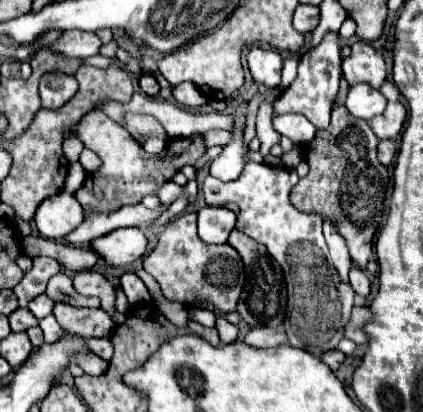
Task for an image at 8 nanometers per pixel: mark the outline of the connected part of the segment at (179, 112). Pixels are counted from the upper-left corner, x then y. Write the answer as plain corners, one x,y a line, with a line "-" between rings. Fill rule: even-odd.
135,91
131,101
127,103
119,103
119,101
103,101
99,103
95,109
99,111
105,111
107,117
111,117
113,121
121,123
123,121
123,113
127,111
133,111
133,113
149,113
153,117
157,117
161,121
161,125
165,127
165,131
169,133
171,139
177,139
177,137
189,137
193,133
205,133
209,129
233,129
233,115
225,115
225,113
197,113
197,111
189,111
189,109
179,109
175,107
171,101
161,101
161,99
155,99
155,97
149,97
141,91

